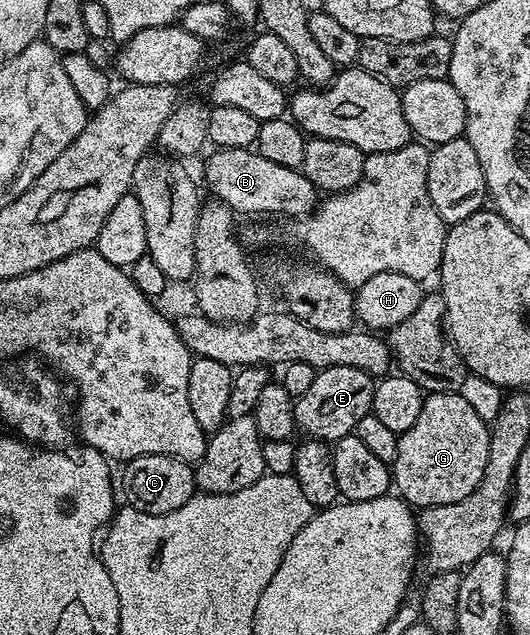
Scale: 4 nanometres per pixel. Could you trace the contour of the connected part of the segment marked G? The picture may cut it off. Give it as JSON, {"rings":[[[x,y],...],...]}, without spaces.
{"rings":[[[461,392],[431,393],[420,407],[416,423],[407,433],[398,439],[396,459],[392,466],[392,485],[397,496],[411,507],[429,507],[456,503],[464,500],[480,483],[484,467],[488,467],[488,447],[490,446],[490,429],[488,421],[474,410],[474,405]]]}

